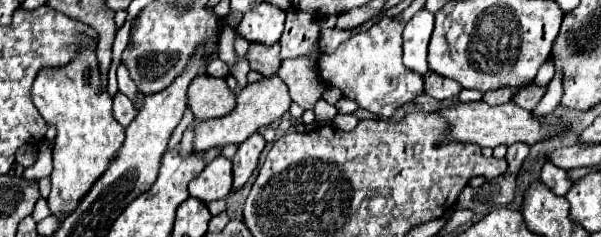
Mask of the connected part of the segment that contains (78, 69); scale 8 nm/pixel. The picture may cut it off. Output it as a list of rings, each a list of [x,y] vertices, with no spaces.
[[[96,48],[78,52],[76,60],[58,70],[42,70],[32,86],[34,106],[40,110],[48,126],[56,126],[54,138],[54,172],[52,192],[48,196],[50,212],[64,220],[70,216],[80,200],[90,192],[92,184],[106,172],[124,144],[124,128],[112,116],[112,98],[104,92],[98,94],[100,76]]]

